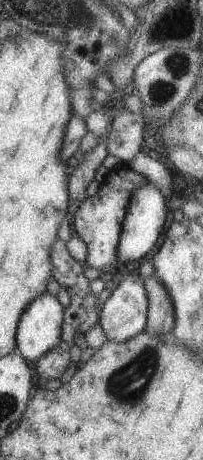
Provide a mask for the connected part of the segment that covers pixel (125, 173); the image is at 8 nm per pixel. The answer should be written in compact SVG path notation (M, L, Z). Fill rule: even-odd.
M119 164L108 169L102 181L98 183L96 192L77 205L69 214L69 223L74 235L87 247L86 259L82 262L84 266L102 269L116 261L116 245L121 233L121 225L130 203L130 193L140 184L146 185L149 180L136 171Z

